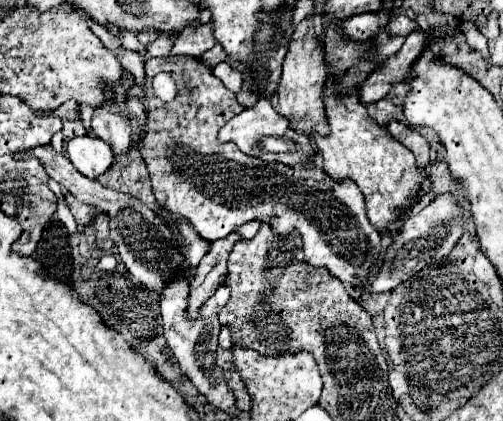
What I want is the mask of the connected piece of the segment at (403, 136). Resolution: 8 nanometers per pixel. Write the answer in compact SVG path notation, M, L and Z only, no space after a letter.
M390 122L390 124L388 124L388 132L390 132L400 144L404 144L410 152L414 152L414 156L416 156L416 166L418 166L420 170L426 170L426 168L428 168L428 164L430 164L430 156L428 156L430 146L428 146L428 142L426 142L424 136L420 136L416 130L412 130L412 128L408 128L408 126L400 124L400 122Z

